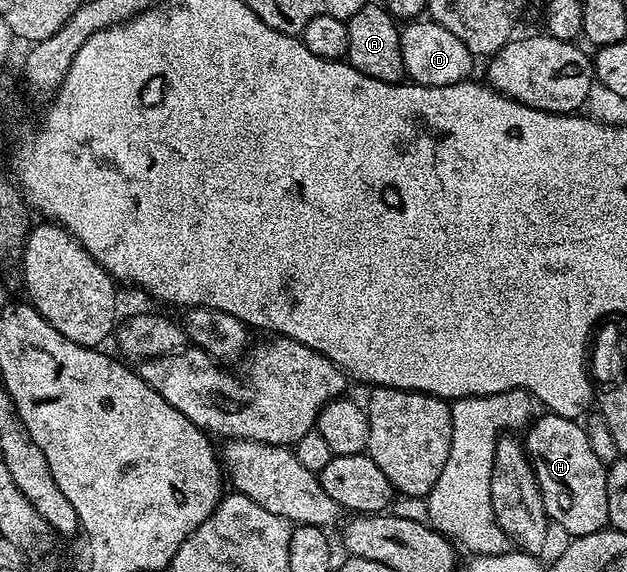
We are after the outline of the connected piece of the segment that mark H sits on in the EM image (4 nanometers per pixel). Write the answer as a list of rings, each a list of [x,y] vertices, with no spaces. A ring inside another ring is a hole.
[[[543,414],[538,420],[539,417],[526,429],[525,447],[535,466],[550,523],[560,524],[571,538],[604,531],[608,527],[609,502],[605,498],[608,465],[593,454],[586,427],[579,420],[554,414]]]

